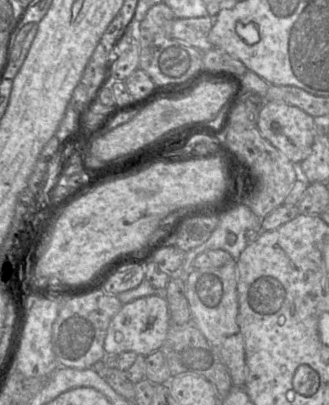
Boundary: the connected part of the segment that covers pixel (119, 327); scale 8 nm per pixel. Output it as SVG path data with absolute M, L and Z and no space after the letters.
M163 293L134 299L122 305L109 322L103 348L107 354L136 352L147 356L159 350L167 336L171 324L168 304Z

